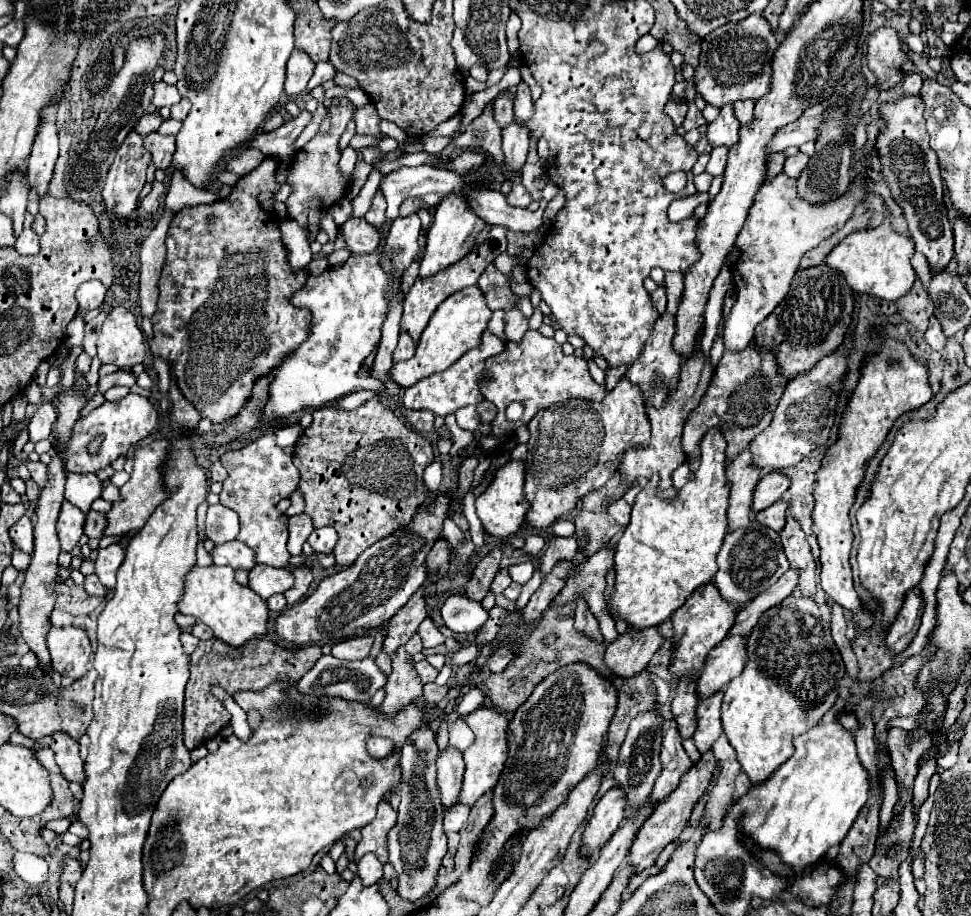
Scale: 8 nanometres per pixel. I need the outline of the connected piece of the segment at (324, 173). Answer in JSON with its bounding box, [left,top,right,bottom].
[286,102,354,226]

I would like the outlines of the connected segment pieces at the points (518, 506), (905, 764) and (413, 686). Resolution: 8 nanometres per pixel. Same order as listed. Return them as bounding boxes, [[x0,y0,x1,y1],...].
[[476,460,530,538],[886,728,932,814],[382,648,422,718]]

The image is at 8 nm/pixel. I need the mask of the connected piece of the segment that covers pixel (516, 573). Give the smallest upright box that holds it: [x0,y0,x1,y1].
[510,562,534,584]

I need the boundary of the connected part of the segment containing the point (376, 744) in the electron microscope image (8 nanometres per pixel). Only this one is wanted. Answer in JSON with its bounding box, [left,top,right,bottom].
[368,738,392,758]

